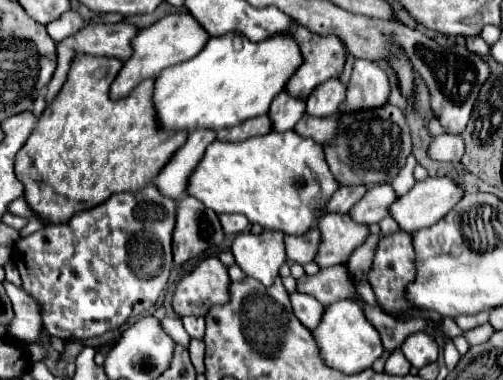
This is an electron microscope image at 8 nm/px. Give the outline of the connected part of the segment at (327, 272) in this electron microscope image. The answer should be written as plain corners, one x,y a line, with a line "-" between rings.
339,264
339,266
331,266
331,268
323,268
319,274
315,276
301,276
297,280
297,292
303,294
311,294
315,296
323,306
329,306
337,300
349,298
351,294
355,294
355,288
349,280
347,274
347,266

